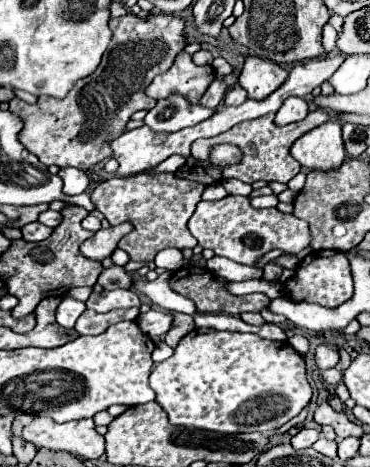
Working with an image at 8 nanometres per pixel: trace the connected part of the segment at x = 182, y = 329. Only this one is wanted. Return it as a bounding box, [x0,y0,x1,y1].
[165,312,195,348]

